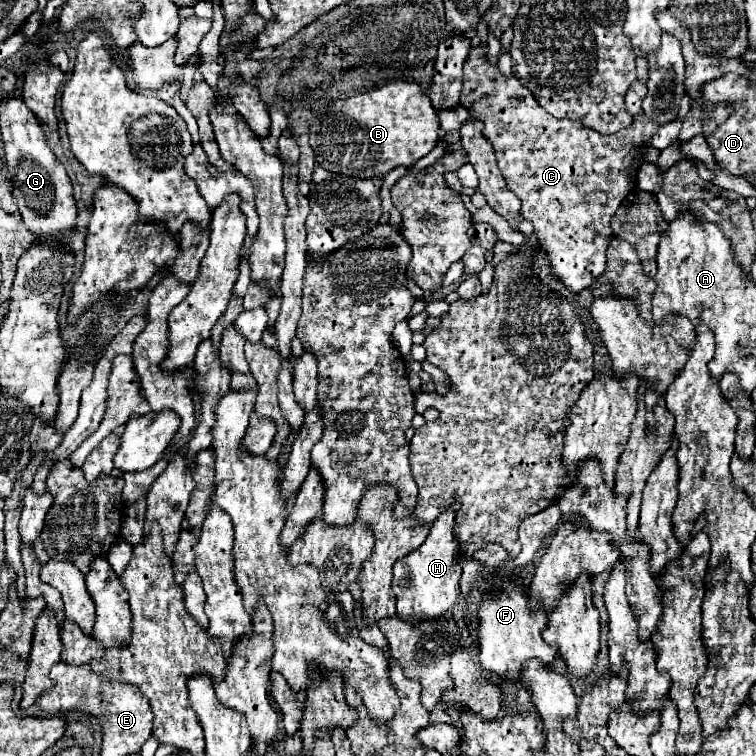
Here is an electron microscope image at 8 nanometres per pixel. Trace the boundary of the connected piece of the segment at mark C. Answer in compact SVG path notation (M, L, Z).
M482 44L470 50L460 104L484 122L484 136L496 150L506 186L522 200L522 216L532 222L554 274L566 288L580 292L606 270L610 218L636 186L638 168L658 160L660 150L650 144L658 124L640 114L626 130L602 136L582 122L558 120L538 106L518 78L504 76L486 56L488 48Z

